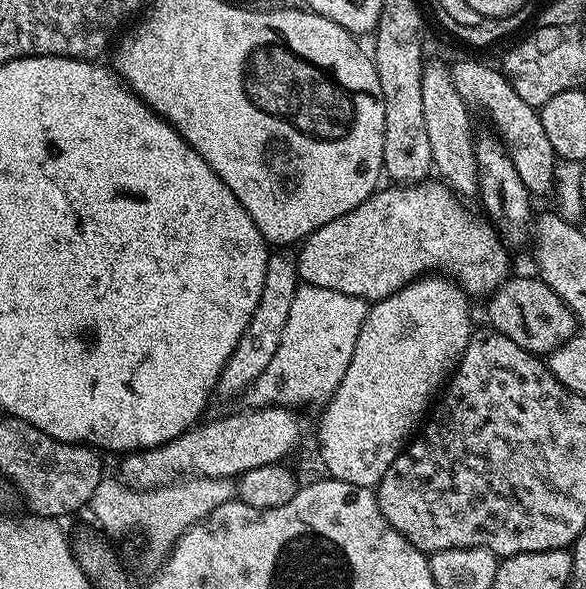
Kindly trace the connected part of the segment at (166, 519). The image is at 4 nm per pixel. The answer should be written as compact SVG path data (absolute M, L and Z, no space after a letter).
M191 476L177 483L166 483L161 487L131 487L121 480L103 479L96 487L92 500L94 517L110 533L143 533L150 553L162 559L174 548L186 530L207 517L213 509L236 497L233 480L220 477Z

